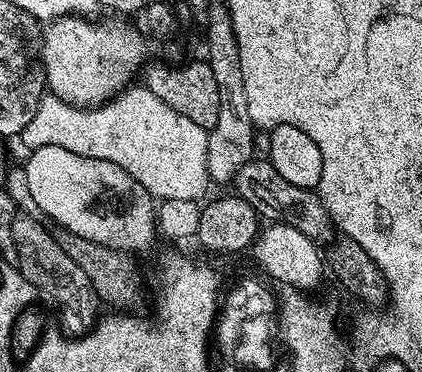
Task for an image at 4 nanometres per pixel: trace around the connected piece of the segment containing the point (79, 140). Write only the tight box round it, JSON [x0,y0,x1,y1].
[19,87,207,202]

